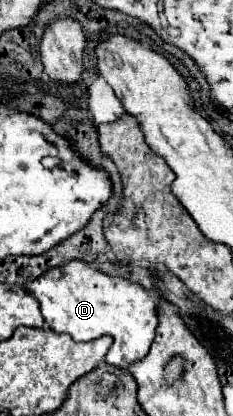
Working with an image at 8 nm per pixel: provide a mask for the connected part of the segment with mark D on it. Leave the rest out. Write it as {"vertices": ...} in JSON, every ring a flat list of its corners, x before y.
{"vertices":[[70,260,64,266,46,270,46,274,30,280,26,290,40,302,46,324,60,334,70,334,76,342,88,342,110,334,114,344,110,348,110,364,122,370,130,362,148,354,154,330,158,326,156,306,158,298,152,290,142,288,120,276,108,276,98,266,86,260]]}

